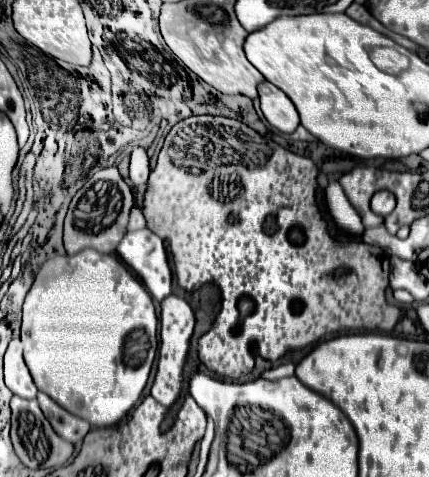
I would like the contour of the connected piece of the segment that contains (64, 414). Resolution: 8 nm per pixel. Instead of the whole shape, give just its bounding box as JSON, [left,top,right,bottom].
[38,393,90,445]

